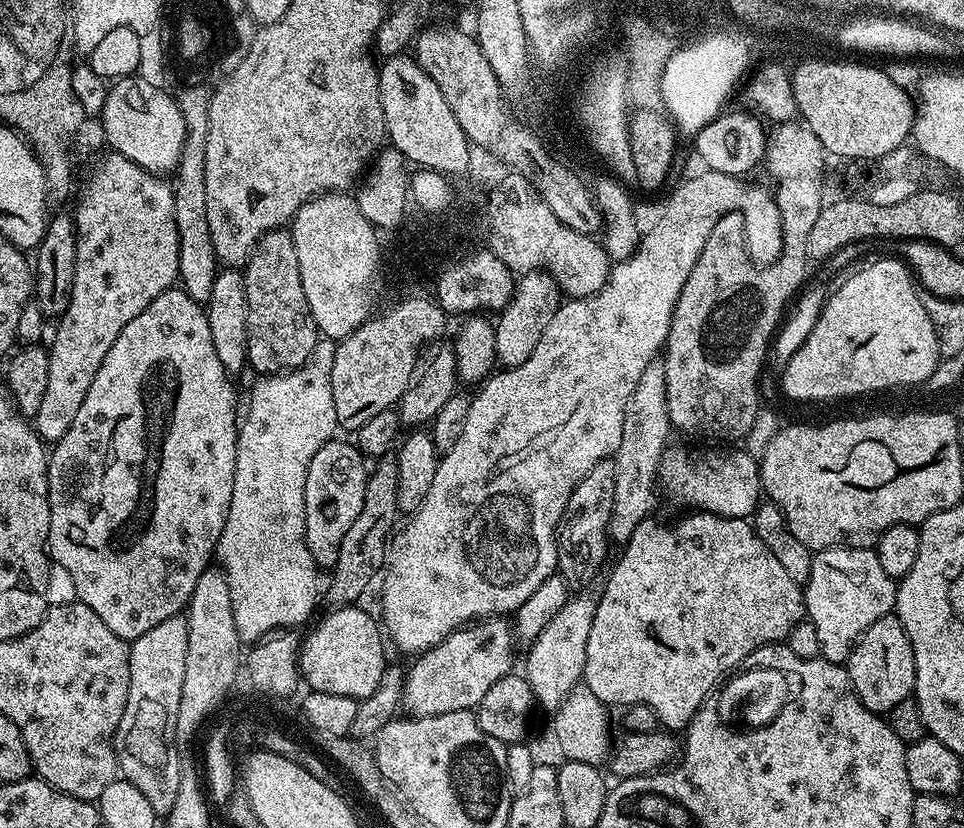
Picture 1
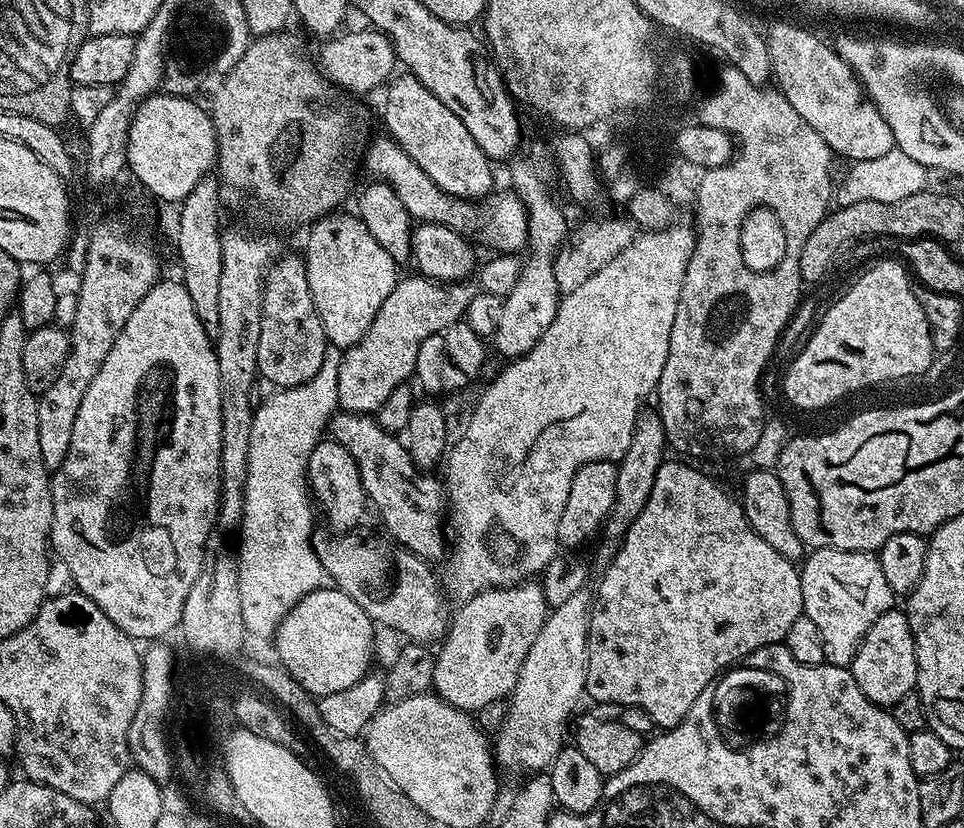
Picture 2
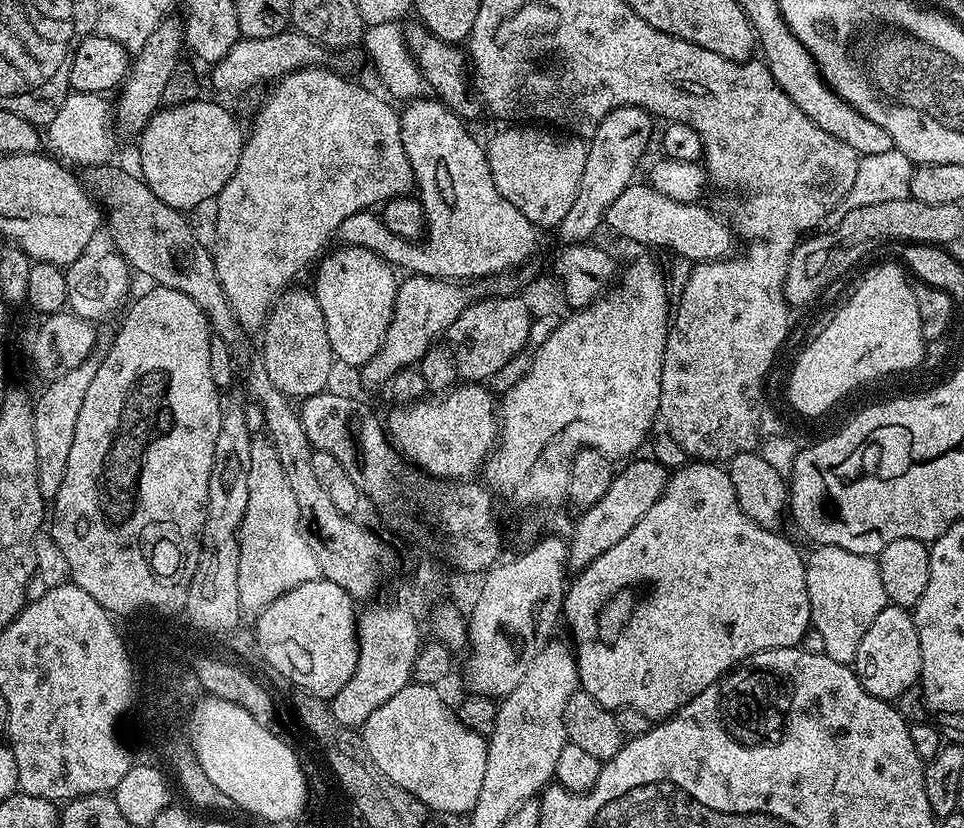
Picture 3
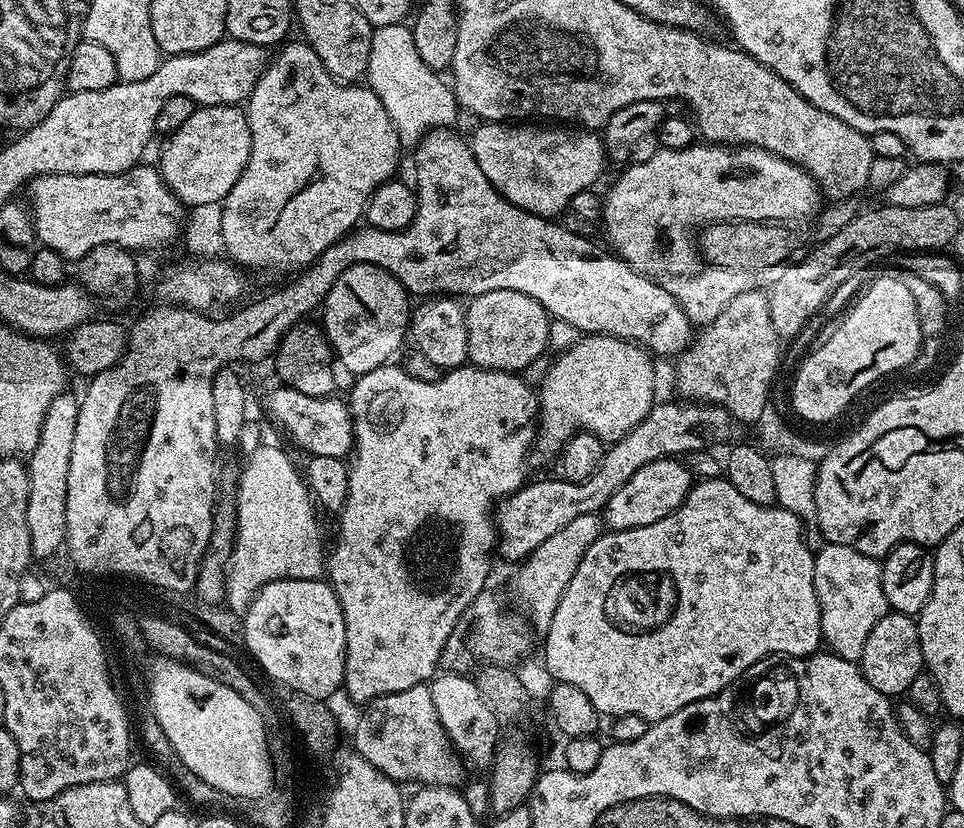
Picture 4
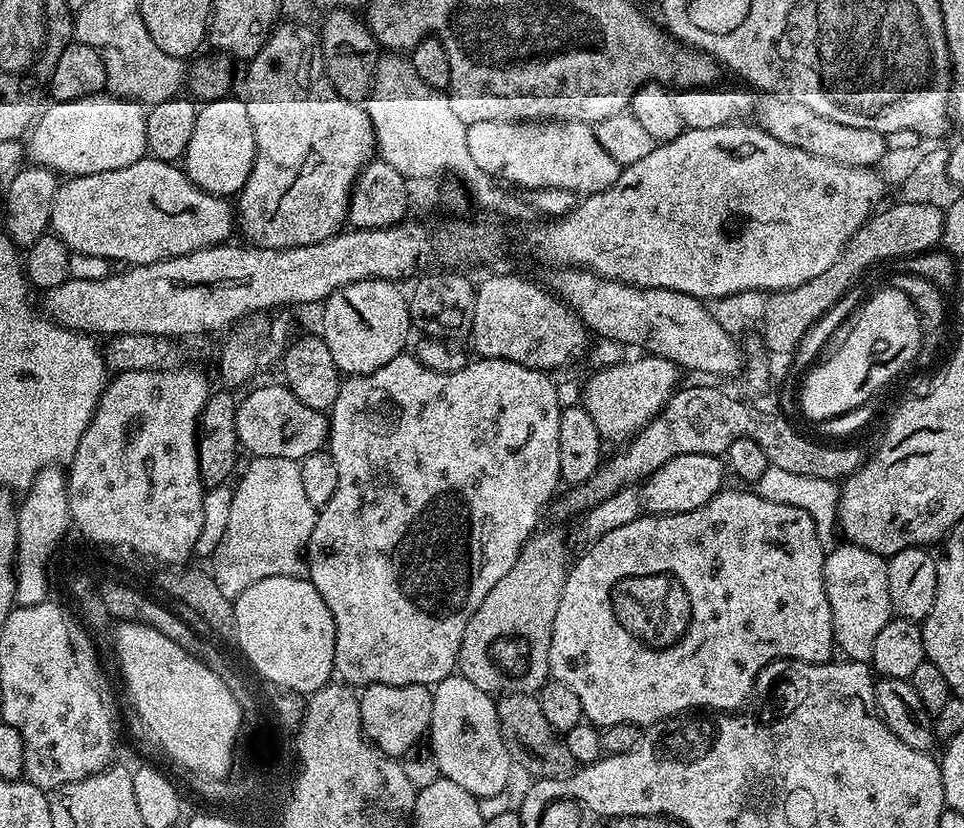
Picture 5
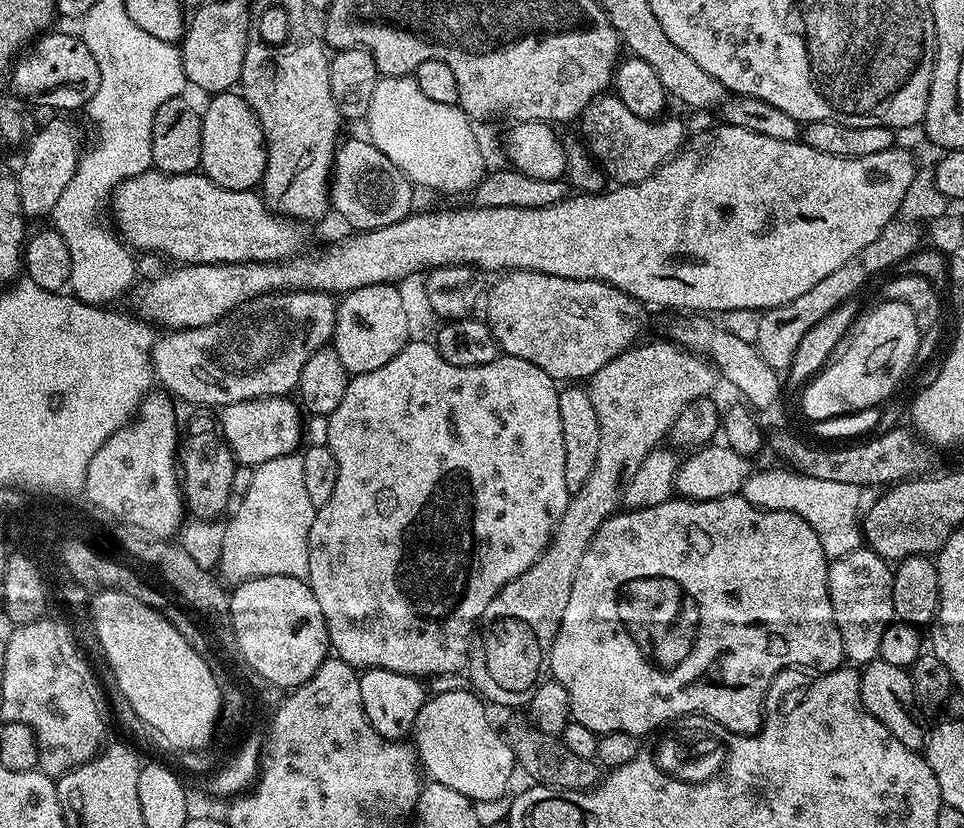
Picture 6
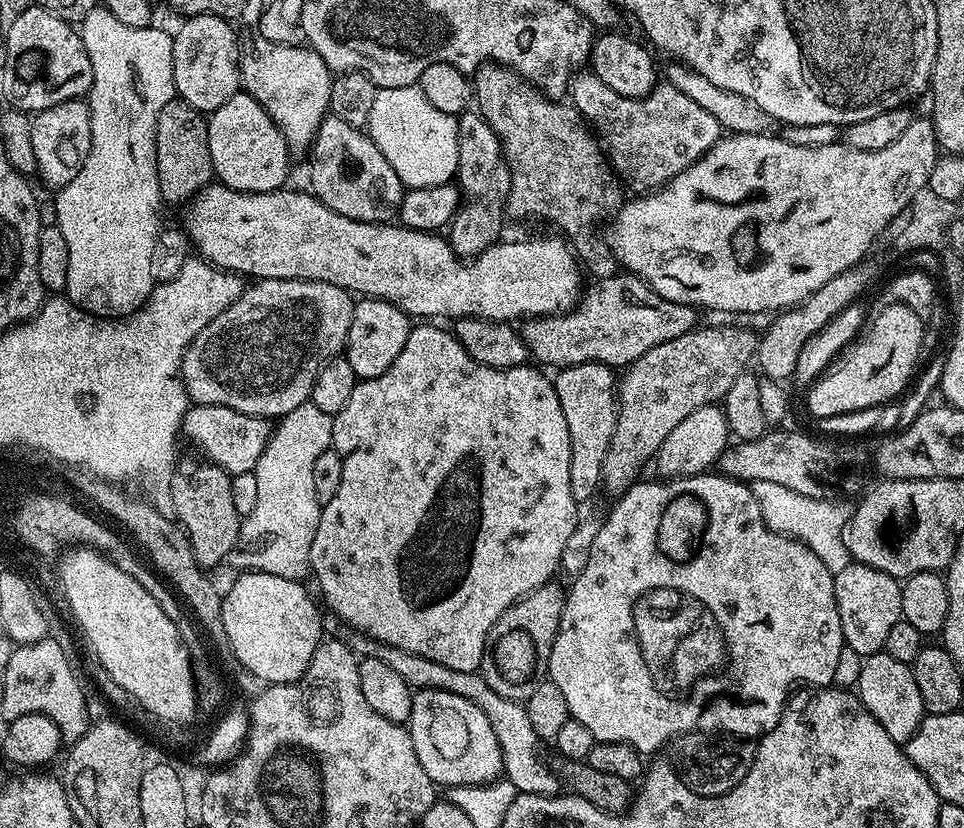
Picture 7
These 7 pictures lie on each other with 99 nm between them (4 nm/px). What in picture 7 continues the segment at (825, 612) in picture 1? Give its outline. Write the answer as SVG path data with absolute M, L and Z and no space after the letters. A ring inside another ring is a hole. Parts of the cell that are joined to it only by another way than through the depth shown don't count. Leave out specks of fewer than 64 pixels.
M857 562L848 564L846 570L835 573L832 581L847 651L857 652L857 657L860 658L884 651L890 626L902 619L901 581L882 570Z

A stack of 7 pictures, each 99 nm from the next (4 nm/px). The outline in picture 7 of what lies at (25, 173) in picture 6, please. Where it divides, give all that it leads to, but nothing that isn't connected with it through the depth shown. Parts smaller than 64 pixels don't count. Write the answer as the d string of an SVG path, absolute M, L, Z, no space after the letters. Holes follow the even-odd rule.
M83 99L67 100L58 102L58 106L50 106L46 110L35 113L30 130L30 144L33 146L34 158L36 159L36 172L52 190L59 190L73 180L82 170L86 162L86 154L90 154L90 110Z

